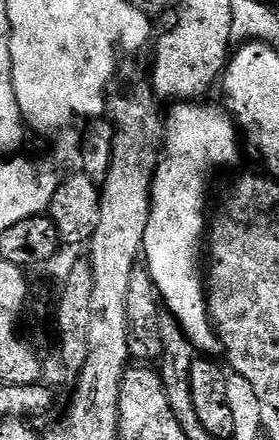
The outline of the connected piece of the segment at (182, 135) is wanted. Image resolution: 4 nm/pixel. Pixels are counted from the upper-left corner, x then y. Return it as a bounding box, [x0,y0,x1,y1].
[142,101,242,353]

